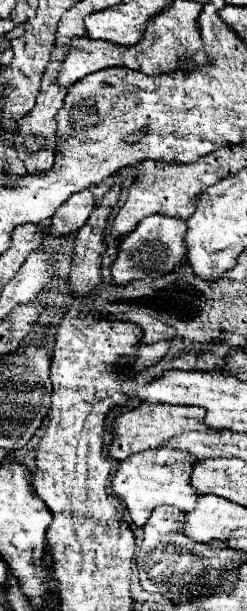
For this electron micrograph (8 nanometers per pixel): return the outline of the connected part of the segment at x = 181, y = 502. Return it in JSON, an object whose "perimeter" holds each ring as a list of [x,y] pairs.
{"perimeter":[[[163,446],[157,450],[147,450],[145,454],[135,454],[133,458],[121,462],[117,476],[113,478],[113,490],[115,494],[119,494],[121,500],[125,500],[131,516],[141,518],[141,526],[149,520],[151,512],[157,506],[175,506],[183,512],[191,512],[199,496],[197,490],[189,484],[191,470],[197,462],[199,458],[177,448]]]}

